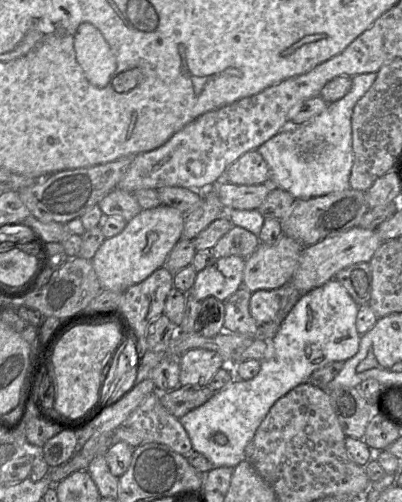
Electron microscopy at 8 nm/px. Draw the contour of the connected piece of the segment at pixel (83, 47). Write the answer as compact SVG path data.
M90 23L80 24L75 32L74 51L88 82L97 88L105 87L113 77L117 63L102 33Z

